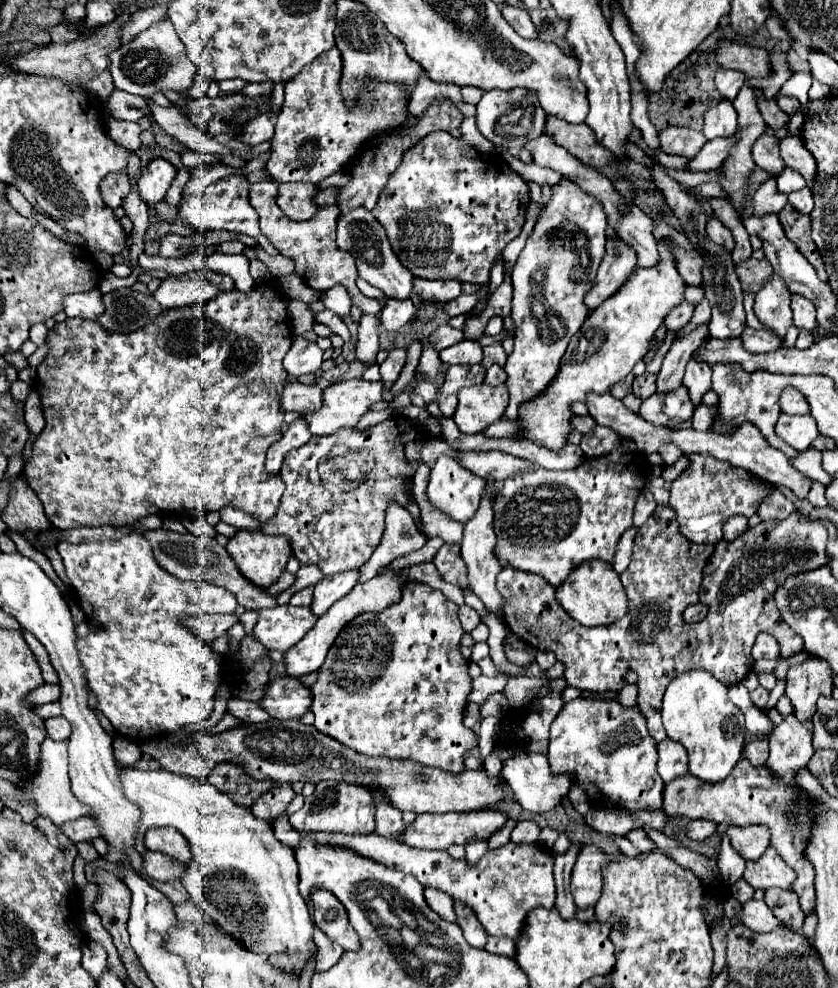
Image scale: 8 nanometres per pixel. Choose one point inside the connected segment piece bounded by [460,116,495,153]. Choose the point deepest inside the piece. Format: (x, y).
(468, 128)

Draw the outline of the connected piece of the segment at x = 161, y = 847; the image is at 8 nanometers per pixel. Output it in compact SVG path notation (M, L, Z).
M154 828L154 830L148 830L144 842L146 842L146 848L148 850L164 852L164 854L176 858L178 862L182 862L184 866L188 866L192 862L190 844L174 828Z

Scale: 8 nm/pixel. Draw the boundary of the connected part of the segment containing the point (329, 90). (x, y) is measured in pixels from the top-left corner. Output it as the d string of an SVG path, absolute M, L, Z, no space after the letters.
M336 48L326 50L326 54L320 54L310 66L302 68L288 84L286 84L286 98L282 104L282 110L276 118L276 132L272 138L272 156L266 164L266 170L272 174L276 182L320 182L328 178L330 174L342 170L360 150L360 146L374 134L396 130L402 126L402 122L408 116L408 104L400 100L402 90L398 86L388 86L388 84L372 84L370 98L372 102L366 102L366 110L358 112L348 112L342 110L342 100L338 94L338 78L342 72L342 62L340 54Z

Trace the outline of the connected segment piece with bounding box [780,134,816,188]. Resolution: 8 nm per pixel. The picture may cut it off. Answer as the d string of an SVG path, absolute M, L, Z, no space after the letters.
M788 134L786 138L780 140L780 156L786 162L788 168L800 172L808 184L808 188L814 186L816 180L816 160L814 156L802 146L798 136Z

